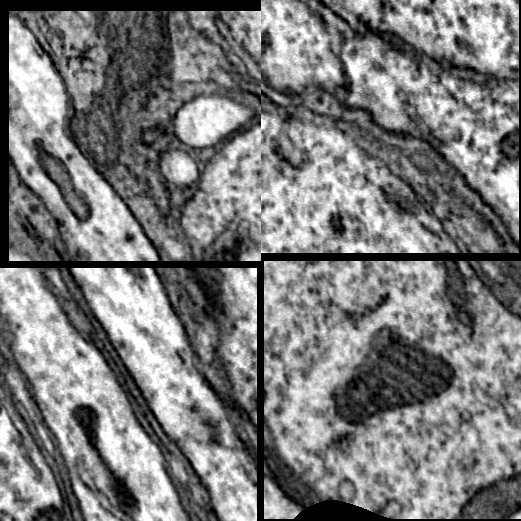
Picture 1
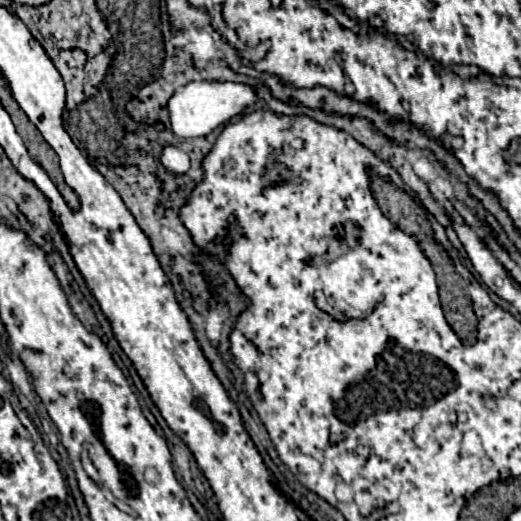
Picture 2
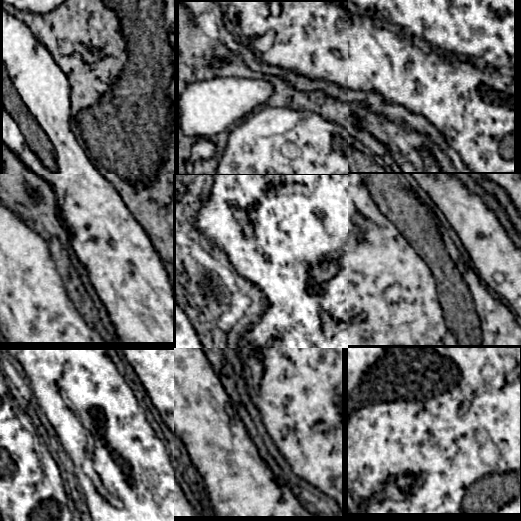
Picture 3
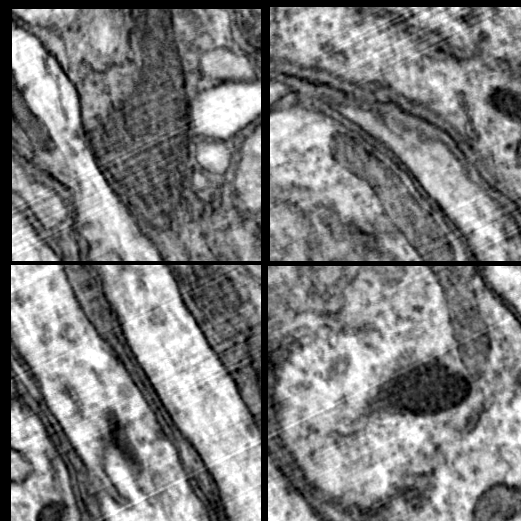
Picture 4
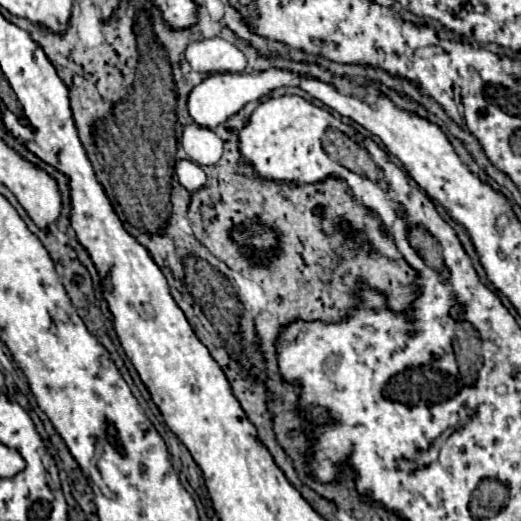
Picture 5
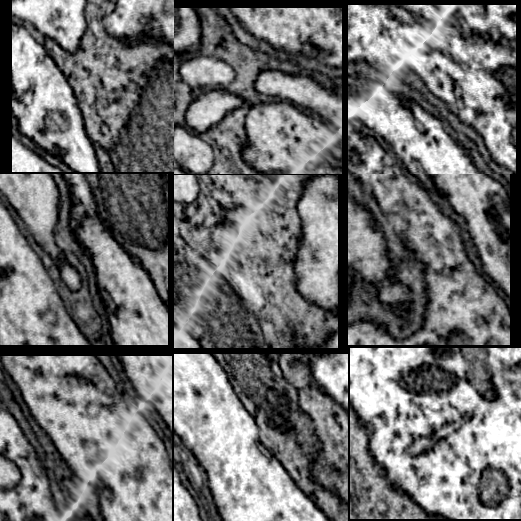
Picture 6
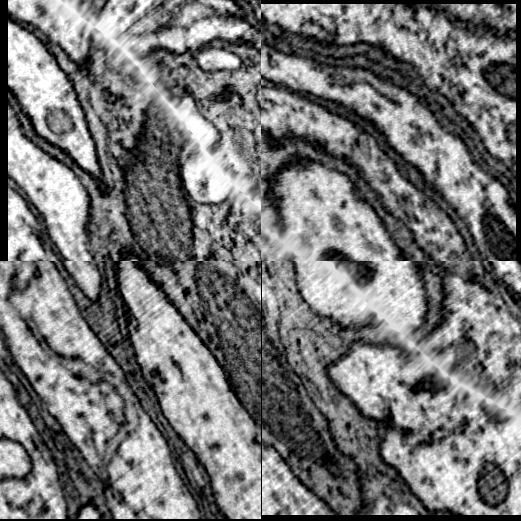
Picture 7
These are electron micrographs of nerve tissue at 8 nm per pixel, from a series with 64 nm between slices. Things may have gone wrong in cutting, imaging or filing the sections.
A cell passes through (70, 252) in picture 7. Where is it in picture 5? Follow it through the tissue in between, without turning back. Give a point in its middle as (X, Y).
(33, 188)

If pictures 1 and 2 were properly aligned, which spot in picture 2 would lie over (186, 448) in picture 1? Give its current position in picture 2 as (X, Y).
(190, 441)

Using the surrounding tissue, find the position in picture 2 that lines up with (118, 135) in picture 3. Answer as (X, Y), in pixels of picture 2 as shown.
(115, 136)

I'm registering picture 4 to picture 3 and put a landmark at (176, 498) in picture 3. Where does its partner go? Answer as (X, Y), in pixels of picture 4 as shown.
(192, 508)

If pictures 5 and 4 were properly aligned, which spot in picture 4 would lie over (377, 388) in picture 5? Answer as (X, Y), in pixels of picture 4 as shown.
(384, 393)

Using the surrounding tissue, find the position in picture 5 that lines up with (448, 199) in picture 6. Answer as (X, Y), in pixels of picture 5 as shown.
(456, 206)

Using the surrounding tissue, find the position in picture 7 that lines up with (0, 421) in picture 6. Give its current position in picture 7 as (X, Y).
(10, 410)

